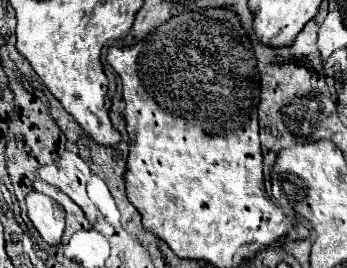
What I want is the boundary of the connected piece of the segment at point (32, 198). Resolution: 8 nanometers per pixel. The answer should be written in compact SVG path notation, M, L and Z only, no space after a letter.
M31 190L27 194L27 214L31 224L47 244L55 246L61 242L61 234L65 228L65 210L53 198Z

